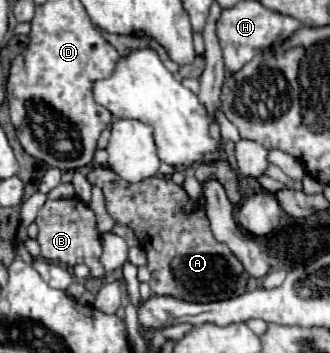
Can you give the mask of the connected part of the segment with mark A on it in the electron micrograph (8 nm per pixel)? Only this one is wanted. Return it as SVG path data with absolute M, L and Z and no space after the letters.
M95 168L87 174L91 184L103 188L107 212L115 222L129 226L143 250L147 252L151 270L149 286L153 294L183 298L185 302L217 302L245 294L247 270L233 256L233 252L217 242L209 230L209 220L205 216L205 200L193 204L185 190L165 178L145 178L137 184L125 182L111 168Z

